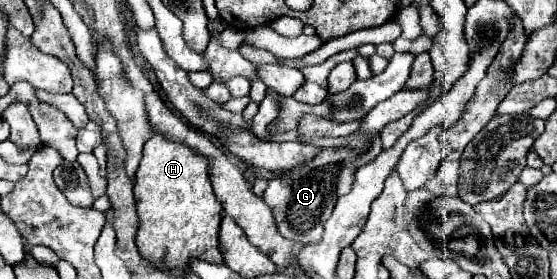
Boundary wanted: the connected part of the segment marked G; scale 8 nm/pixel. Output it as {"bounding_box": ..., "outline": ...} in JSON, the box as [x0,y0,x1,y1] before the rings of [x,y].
{"bounding_box":[264,149,358,245],"outline":[[[324,149],[312,161],[308,161],[306,165],[296,167],[288,173],[282,173],[280,177],[276,177],[268,183],[268,189],[264,191],[264,201],[272,209],[278,231],[280,231],[282,237],[298,241],[302,245],[312,245],[314,241],[322,241],[324,223],[328,221],[328,217],[330,217],[330,213],[332,213],[332,209],[338,201],[338,195],[346,195],[350,191],[350,185],[354,183],[354,173],[356,173],[354,159],[356,157],[358,157],[358,153],[352,151],[352,149]]]}

